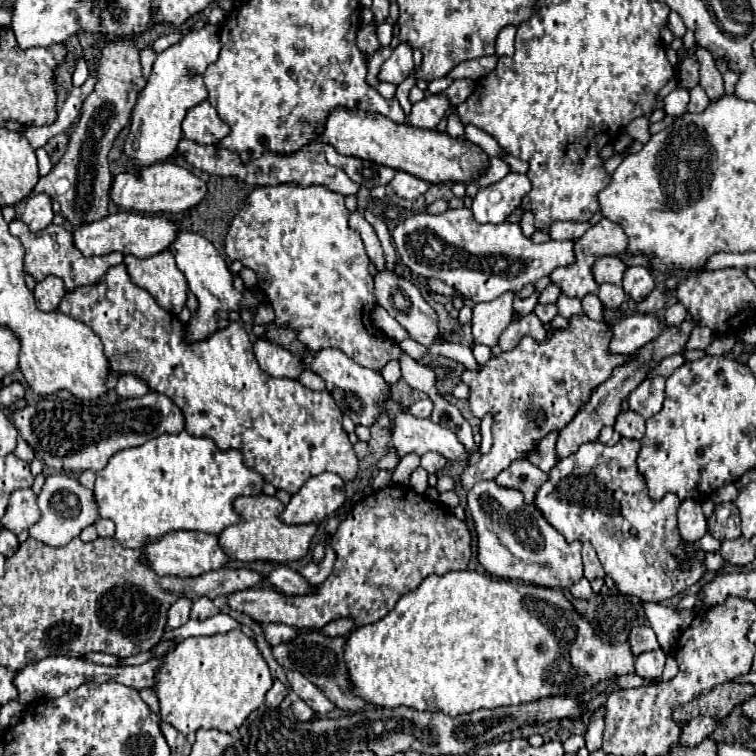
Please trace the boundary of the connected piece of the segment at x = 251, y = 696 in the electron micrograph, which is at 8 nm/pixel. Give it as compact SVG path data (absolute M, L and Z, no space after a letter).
M240 629L210 637L188 637L176 645L154 673L152 691L160 701L160 719L170 723L194 743L200 727L232 733L264 703L272 675L256 643Z

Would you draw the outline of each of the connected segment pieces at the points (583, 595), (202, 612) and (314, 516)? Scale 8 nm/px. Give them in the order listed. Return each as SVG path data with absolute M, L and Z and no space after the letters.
M582 577L582 579L580 579L580 581L570 589L570 593L572 593L576 599L586 599L586 601L590 601L590 599L596 597L596 593L592 591L590 581L588 581L586 577Z
M200 597L198 601L194 601L194 607L190 611L190 617L192 619L198 619L198 621L204 621L204 619L214 617L218 613L220 613L220 609L208 597Z
M320 473L310 477L302 489L292 495L290 503L280 513L280 519L288 525L318 523L336 513L344 501L344 481L336 473Z

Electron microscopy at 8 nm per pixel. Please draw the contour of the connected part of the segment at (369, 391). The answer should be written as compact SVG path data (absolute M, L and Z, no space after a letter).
M274 323L268 327L266 337L282 347L286 347L288 351L292 351L298 359L302 359L314 373L318 373L324 381L326 381L326 389L330 391L330 395L334 397L336 405L340 407L340 411L344 415L348 415L356 425L366 425L372 427L374 421L378 419L378 415L384 411L380 407L380 403L384 403L386 399L390 399L392 387L382 379L382 375L378 371L360 367L358 363L354 363L352 359L348 359L342 351L338 349L322 349L318 353L310 353L308 347L304 347L300 341L296 341L296 333L290 329L278 329Z

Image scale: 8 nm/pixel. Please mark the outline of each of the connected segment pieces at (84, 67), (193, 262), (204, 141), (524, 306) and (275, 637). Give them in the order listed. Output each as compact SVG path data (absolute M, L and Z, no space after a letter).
M81 58L76 62L75 71L72 75L72 84L74 87L80 87L84 84L89 76L89 69L87 62Z
M190 231L178 233L178 239L170 245L170 253L176 257L178 269L186 275L186 279L190 283L190 291L198 297L198 301L202 305L202 307L198 307L196 315L186 325L186 329L190 329L190 341L202 341L202 337L210 337L210 333L216 331L214 313L218 309L238 311L240 309L238 303L240 303L242 295L240 295L240 291L236 291L232 287L232 273L228 271L226 259L202 235L190 233Z
M200 101L192 109L188 109L182 121L182 133L186 139L192 139L200 145L214 145L222 137L226 137L230 129L208 101Z
M538 293L530 295L528 299L520 299L520 297L516 295L516 297L514 297L514 309L520 313L520 317L524 317L524 315L528 315L528 313L534 309L536 301L538 301Z
M268 623L268 625L260 625L262 627L262 633L264 633L264 639L270 643L270 645L278 645L282 641L290 641L298 635L296 629L288 627L288 625L282 625L282 623Z

